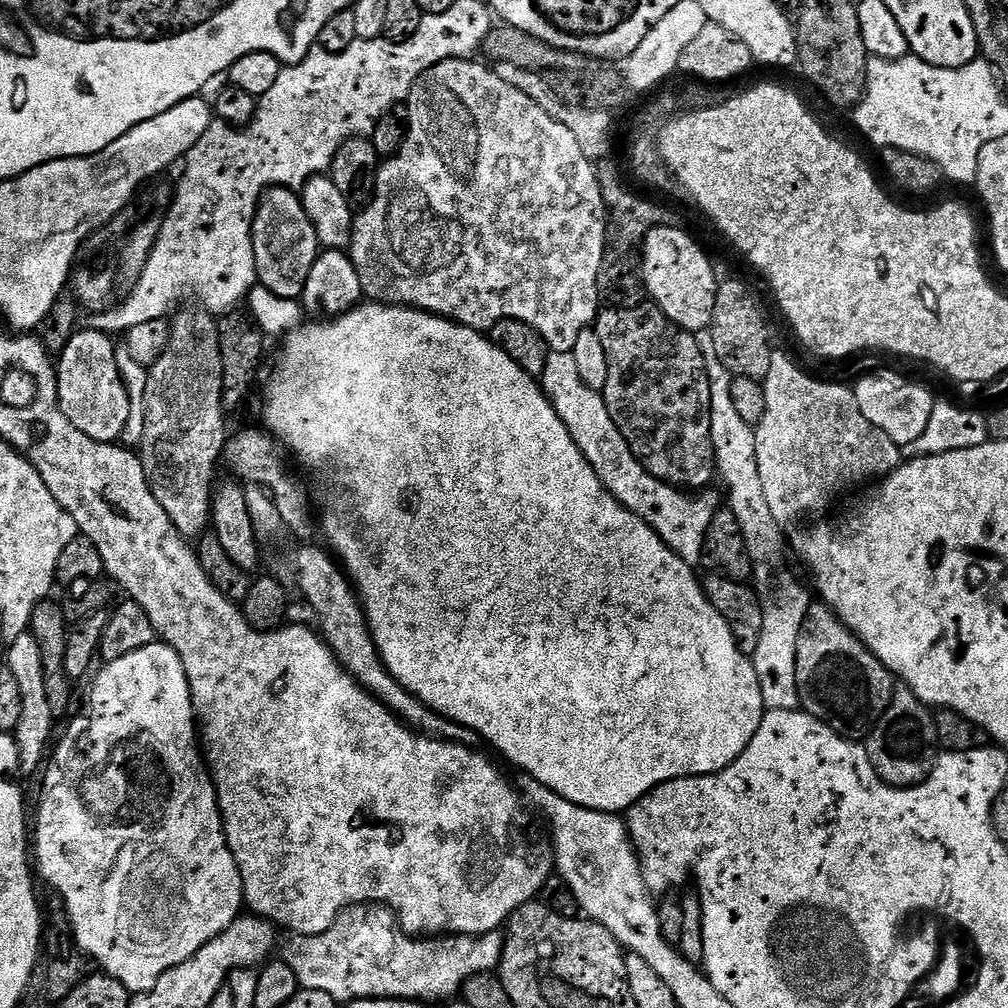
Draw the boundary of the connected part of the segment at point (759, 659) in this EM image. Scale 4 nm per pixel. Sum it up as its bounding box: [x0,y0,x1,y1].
[750,580,813,710]

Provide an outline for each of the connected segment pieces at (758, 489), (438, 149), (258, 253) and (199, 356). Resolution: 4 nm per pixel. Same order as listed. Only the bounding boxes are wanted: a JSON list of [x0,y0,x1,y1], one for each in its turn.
[[710,362,784,561],[350,58,608,352],[252,188,322,301],[138,310,230,538]]

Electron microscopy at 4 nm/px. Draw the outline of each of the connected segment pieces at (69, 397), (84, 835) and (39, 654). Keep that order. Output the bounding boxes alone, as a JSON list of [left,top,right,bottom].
[[56,330,130,444],[34,642,245,994],[7,631,54,773]]

